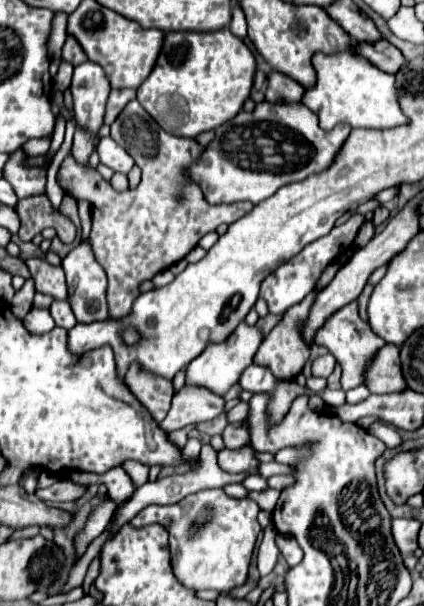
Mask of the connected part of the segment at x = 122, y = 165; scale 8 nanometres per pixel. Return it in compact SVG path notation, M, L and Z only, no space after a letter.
M110 136L102 138L98 142L98 148L96 148L98 156L100 156L100 162L108 168L112 168L114 172L130 172L130 168L134 166L134 160L132 156L122 148L118 146Z

